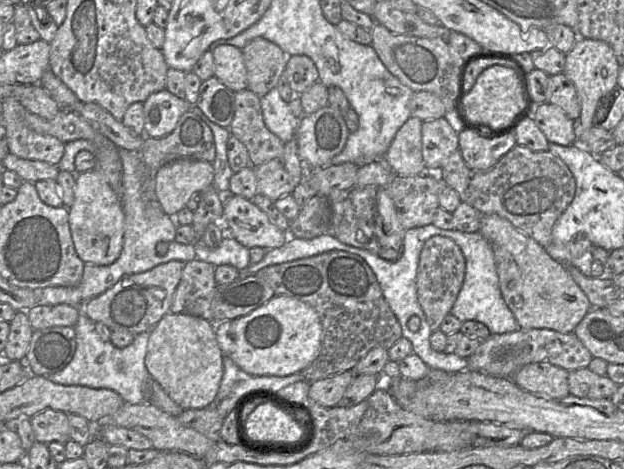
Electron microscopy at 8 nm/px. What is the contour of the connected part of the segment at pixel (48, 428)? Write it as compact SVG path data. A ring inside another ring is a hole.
M47 409L32 416L30 422L34 438L38 442L66 443L70 440L68 414L65 412Z

